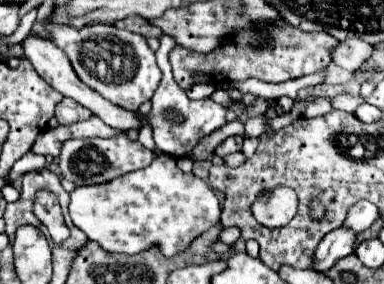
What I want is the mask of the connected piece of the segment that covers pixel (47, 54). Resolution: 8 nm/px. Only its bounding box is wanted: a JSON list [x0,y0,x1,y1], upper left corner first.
[20,34,140,130]

